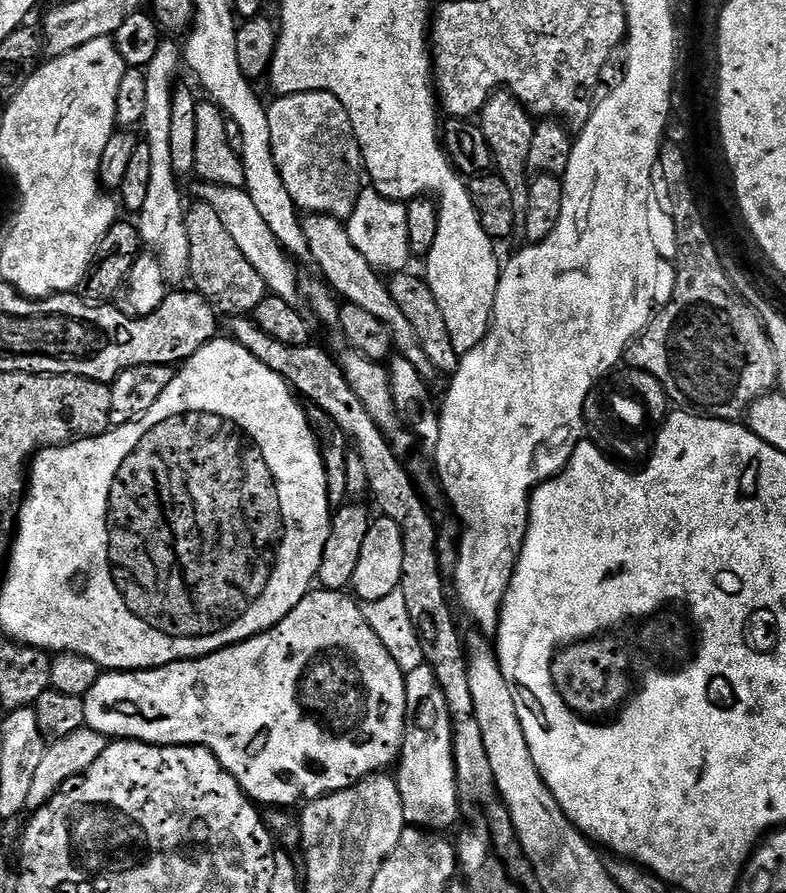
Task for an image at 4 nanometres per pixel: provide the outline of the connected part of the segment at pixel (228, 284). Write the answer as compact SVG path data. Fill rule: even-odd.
M196 202L187 209L185 226L189 234L190 258L189 270L190 280L195 291L205 296L217 313L225 317L247 316L255 313L256 308L264 300L266 287L264 280L254 266L246 260L246 254L238 250L234 238L222 226L222 218L214 214L214 210L208 204Z

